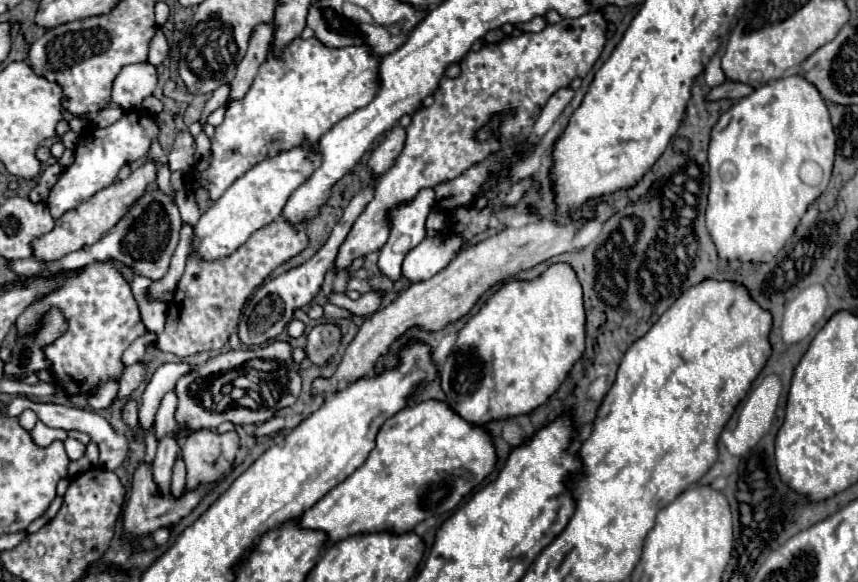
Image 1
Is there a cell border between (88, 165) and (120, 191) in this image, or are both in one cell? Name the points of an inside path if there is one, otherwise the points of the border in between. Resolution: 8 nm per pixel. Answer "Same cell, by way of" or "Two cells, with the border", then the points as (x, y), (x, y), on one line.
Two cells, with the border (64, 216), (67, 212), (73, 211), (73, 208), (77, 208), (79, 204), (84, 204), (97, 192), (114, 184), (118, 179)

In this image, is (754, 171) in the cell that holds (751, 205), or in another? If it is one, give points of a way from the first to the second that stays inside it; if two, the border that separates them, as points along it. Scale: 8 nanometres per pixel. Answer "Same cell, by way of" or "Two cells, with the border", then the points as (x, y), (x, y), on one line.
Same cell, by way of (748, 185)

